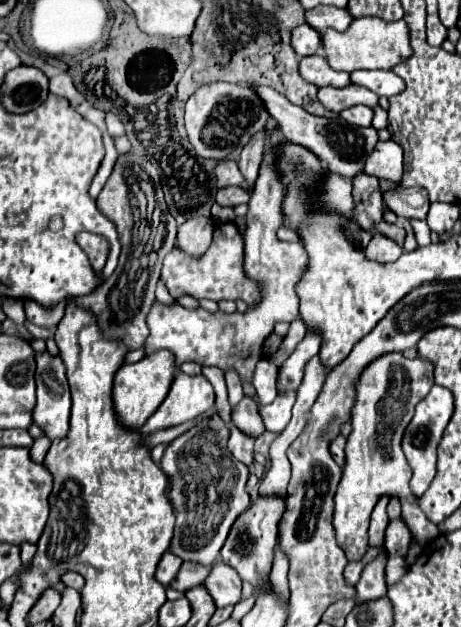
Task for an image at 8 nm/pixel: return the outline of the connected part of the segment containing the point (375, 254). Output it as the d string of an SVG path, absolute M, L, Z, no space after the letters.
M374 233L372 243L368 243L368 249L366 249L366 257L374 259L374 261L380 261L380 263L392 263L402 253L404 253L404 249L400 245L396 245L386 235L378 235L378 233Z

